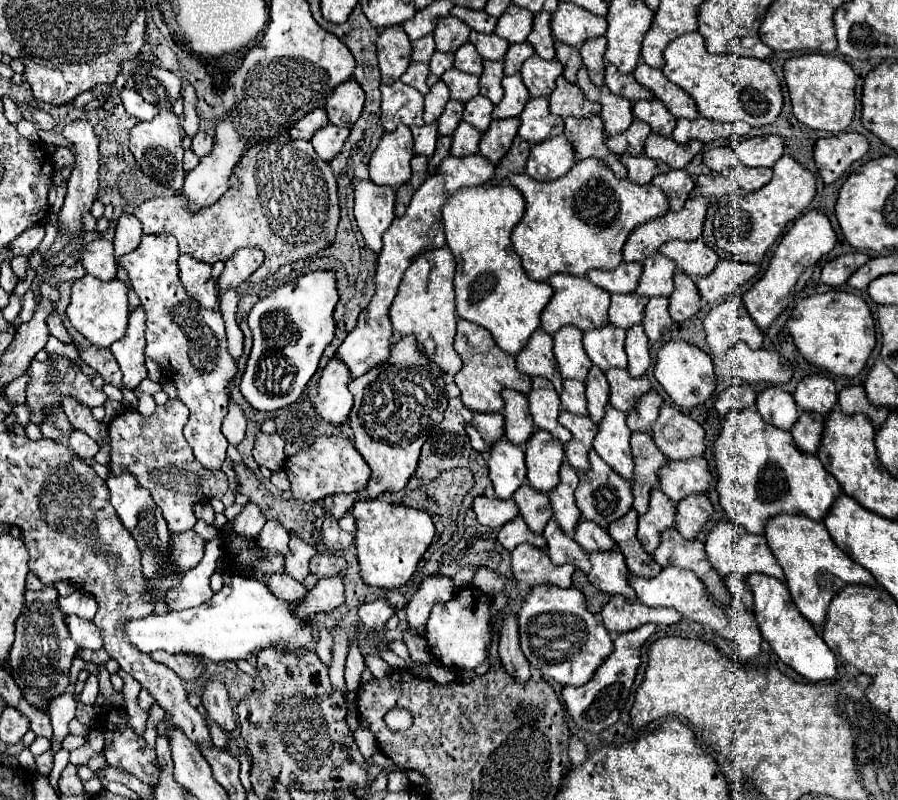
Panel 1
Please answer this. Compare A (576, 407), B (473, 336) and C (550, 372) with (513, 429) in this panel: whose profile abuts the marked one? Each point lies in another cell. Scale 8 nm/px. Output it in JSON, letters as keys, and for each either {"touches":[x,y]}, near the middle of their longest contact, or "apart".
{"A":"apart","B":{"touches":[512,390]},"C":"apart"}

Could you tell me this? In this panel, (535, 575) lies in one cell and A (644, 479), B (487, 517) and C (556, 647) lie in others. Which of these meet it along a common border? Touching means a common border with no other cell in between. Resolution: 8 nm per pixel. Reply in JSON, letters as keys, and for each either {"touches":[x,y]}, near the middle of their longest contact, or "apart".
{"A":"apart","B":"apart","C":{"touches":[551,585]}}

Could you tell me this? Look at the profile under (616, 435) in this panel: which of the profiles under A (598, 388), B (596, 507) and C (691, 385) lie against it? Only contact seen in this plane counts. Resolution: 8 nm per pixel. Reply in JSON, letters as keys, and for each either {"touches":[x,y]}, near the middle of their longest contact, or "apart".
{"A":{"touches":[604,413]},"B":{"touches":[611,468]},"C":"apart"}

